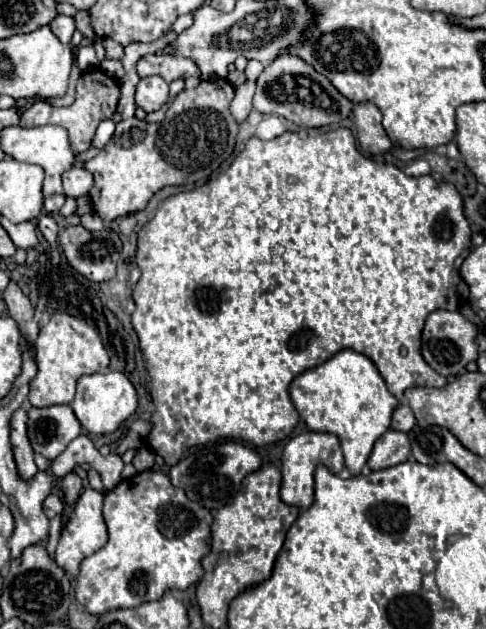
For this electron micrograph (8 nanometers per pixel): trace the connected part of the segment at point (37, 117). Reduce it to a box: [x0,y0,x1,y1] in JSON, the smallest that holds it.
[20,69,120,153]

